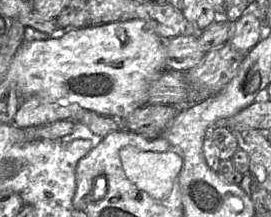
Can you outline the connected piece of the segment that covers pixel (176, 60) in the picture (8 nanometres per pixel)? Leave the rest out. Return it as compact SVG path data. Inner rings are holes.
M198 34L165 39L166 68L187 72L205 56L199 45Z

